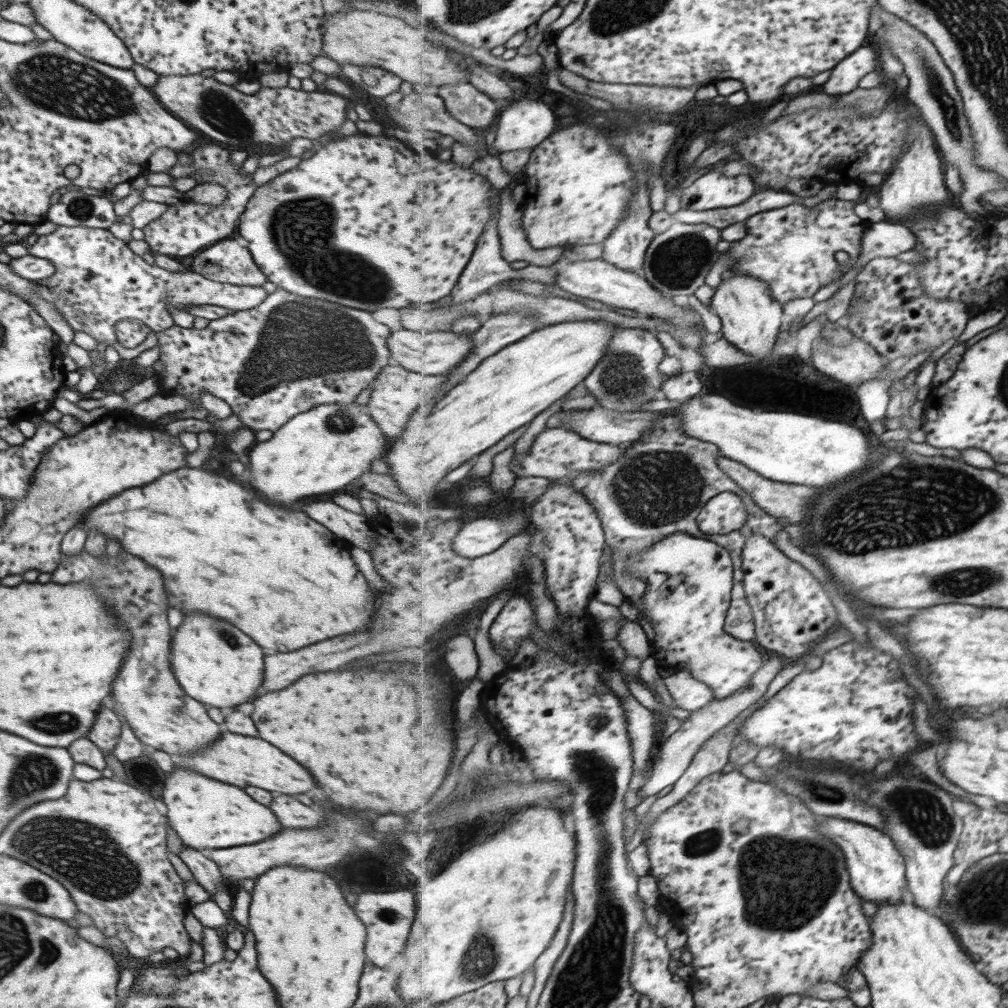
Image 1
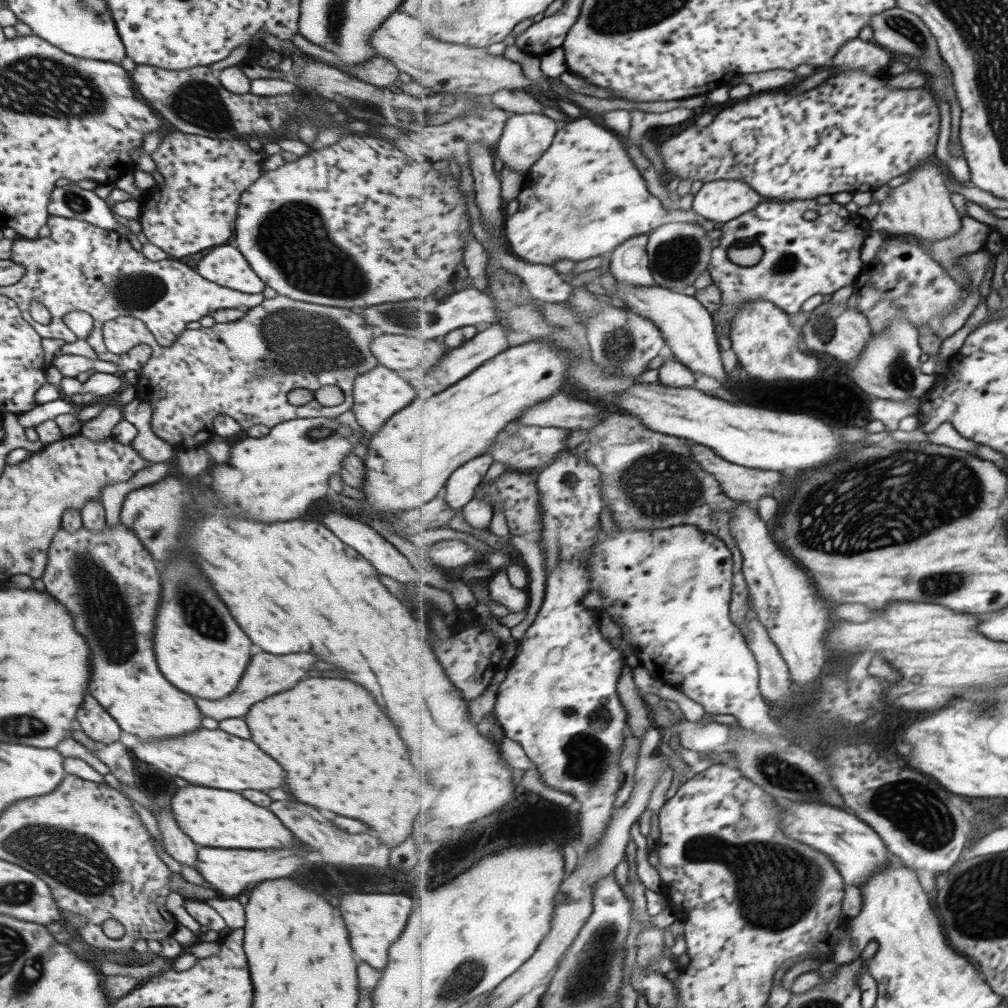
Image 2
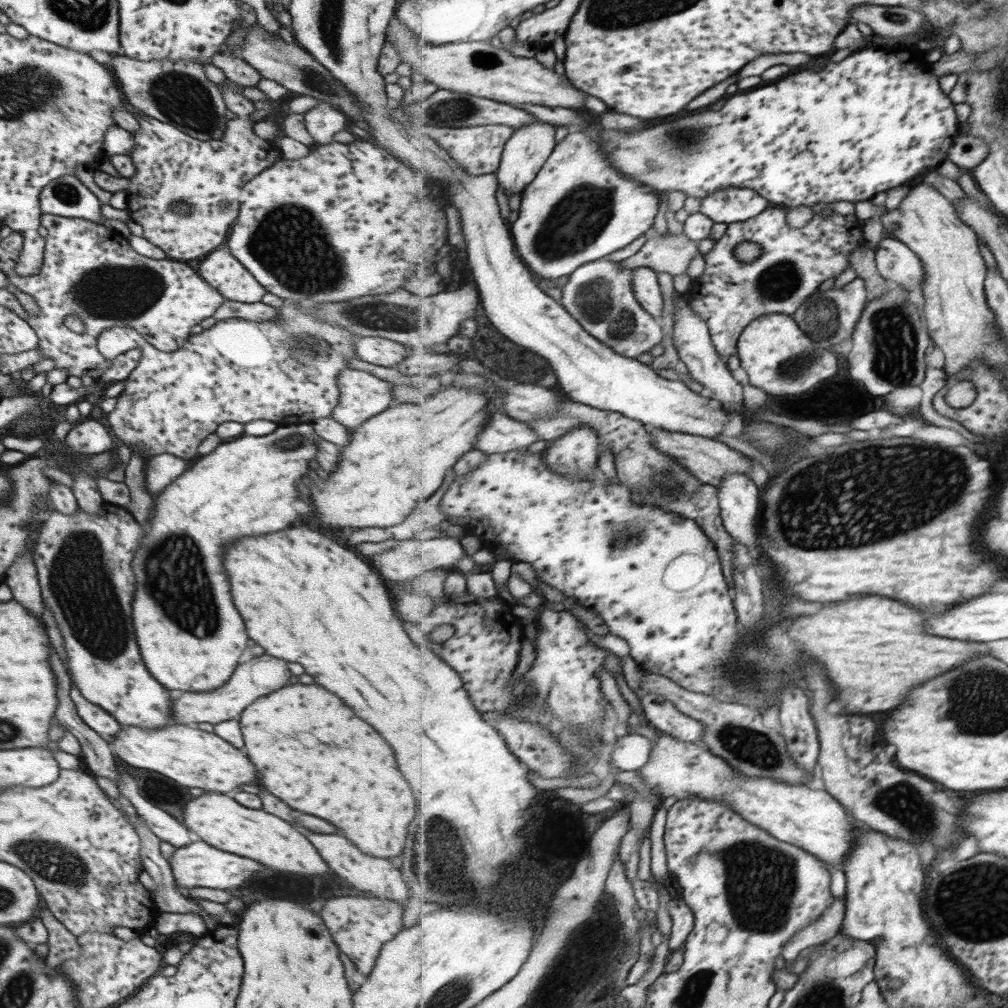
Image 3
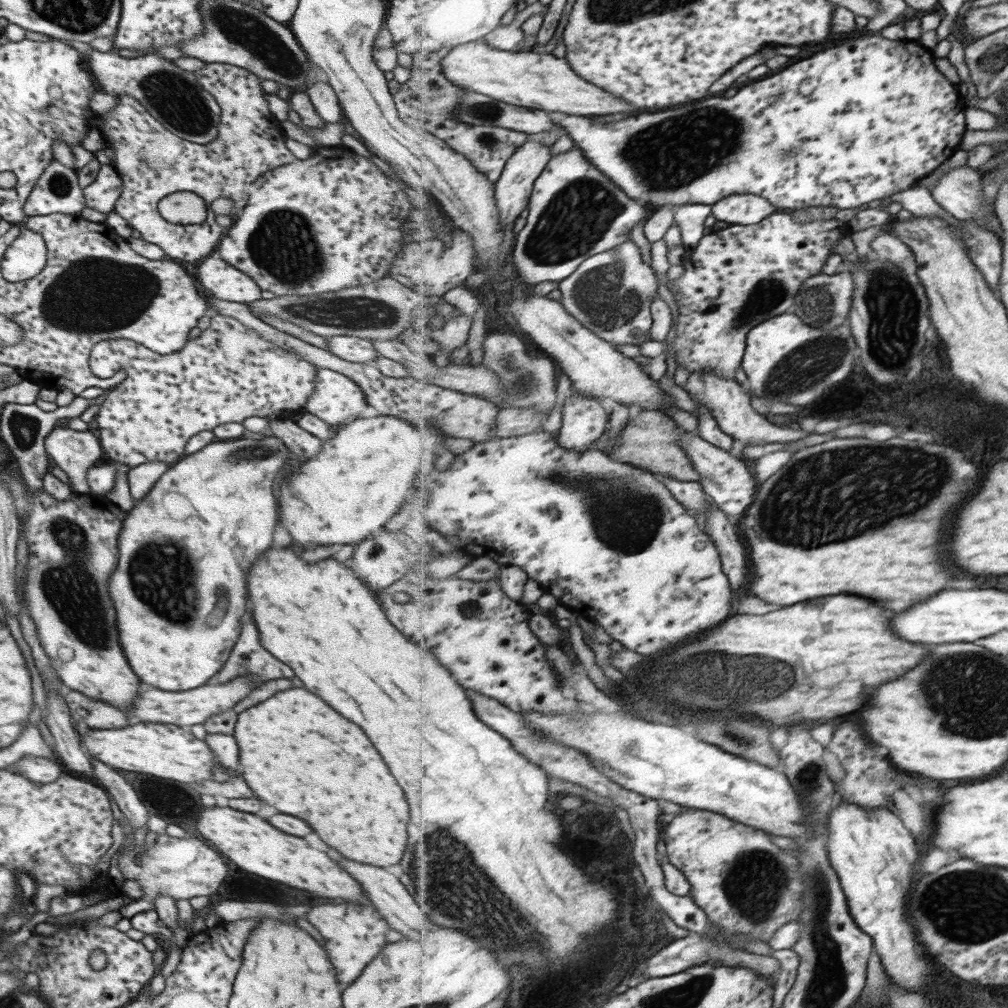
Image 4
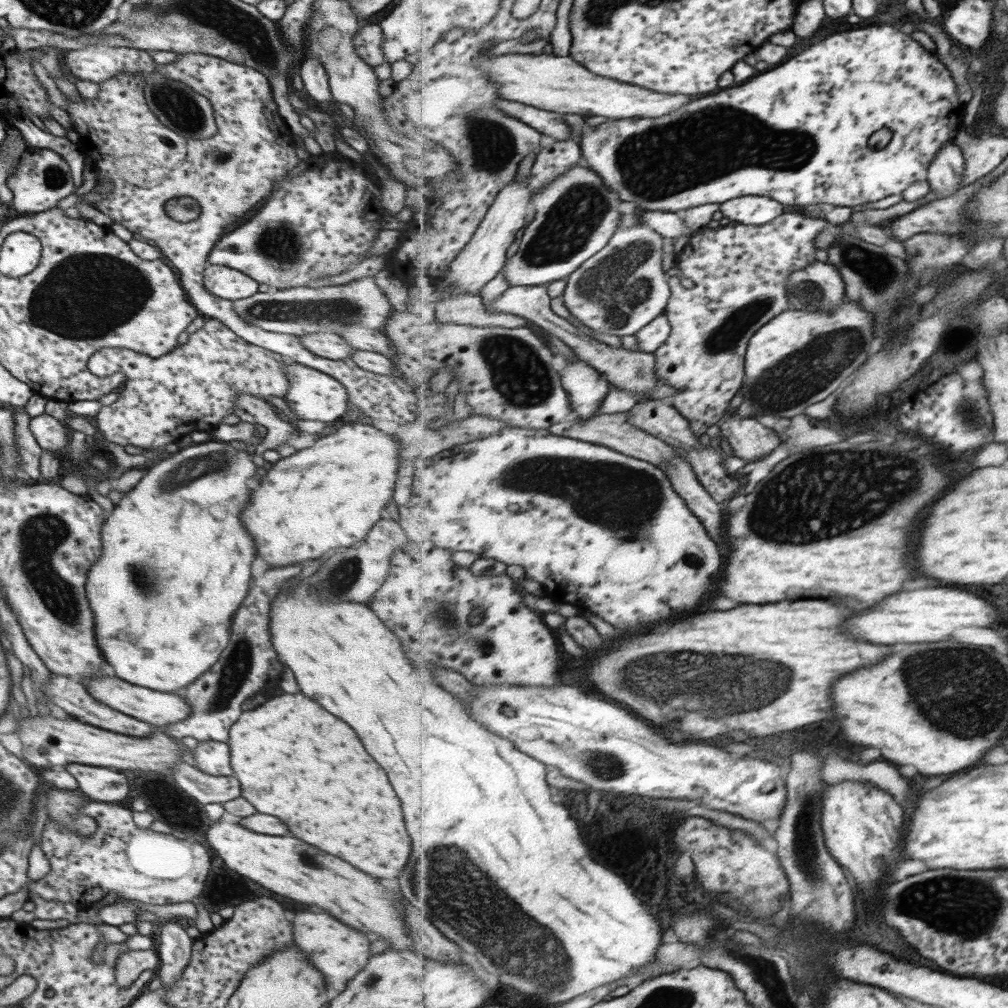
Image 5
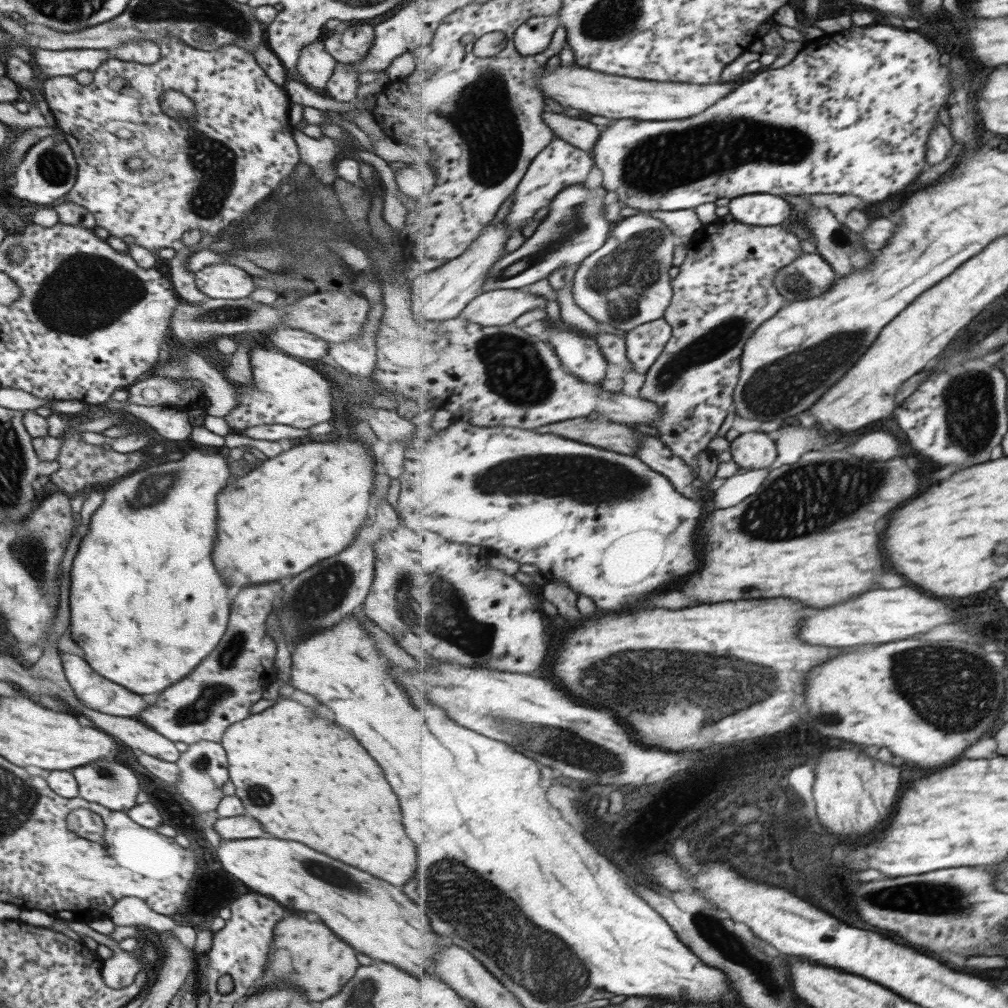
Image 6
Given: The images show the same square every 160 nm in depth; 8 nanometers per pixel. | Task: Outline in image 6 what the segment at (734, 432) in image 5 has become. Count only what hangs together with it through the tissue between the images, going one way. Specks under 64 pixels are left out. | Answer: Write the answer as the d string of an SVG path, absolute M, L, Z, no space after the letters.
M757 430L739 434L730 443L729 451L739 467L755 470L772 465L778 455L778 446L767 433Z

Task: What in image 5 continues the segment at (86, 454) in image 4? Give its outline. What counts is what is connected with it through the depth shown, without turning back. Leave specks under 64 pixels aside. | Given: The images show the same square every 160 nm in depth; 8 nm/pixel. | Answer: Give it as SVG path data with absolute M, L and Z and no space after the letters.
M45 413L31 417L30 431L42 450L57 452L61 459L67 459L69 432L67 428L54 417Z

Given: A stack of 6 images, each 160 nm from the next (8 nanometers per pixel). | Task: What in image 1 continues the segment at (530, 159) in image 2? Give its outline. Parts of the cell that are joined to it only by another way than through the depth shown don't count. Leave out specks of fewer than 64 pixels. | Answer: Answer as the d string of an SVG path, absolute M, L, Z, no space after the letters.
M517 98L506 108L497 120L496 138L489 146L489 152L509 152L521 149L537 148L541 143L545 142L557 129L558 118L553 114L553 110L533 98Z

